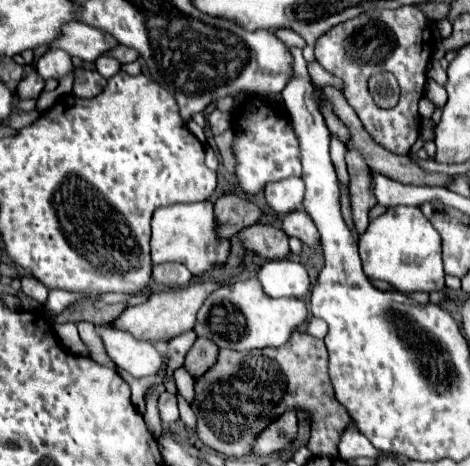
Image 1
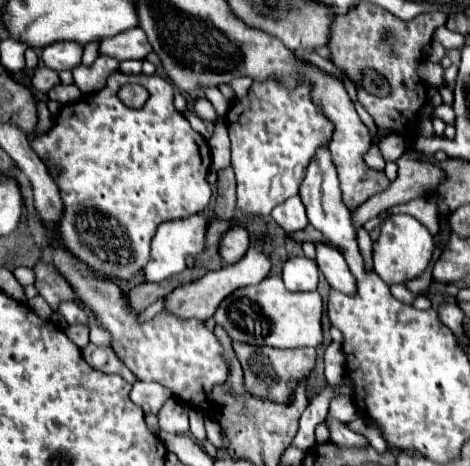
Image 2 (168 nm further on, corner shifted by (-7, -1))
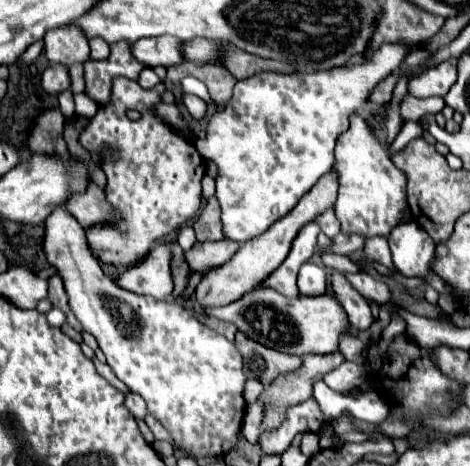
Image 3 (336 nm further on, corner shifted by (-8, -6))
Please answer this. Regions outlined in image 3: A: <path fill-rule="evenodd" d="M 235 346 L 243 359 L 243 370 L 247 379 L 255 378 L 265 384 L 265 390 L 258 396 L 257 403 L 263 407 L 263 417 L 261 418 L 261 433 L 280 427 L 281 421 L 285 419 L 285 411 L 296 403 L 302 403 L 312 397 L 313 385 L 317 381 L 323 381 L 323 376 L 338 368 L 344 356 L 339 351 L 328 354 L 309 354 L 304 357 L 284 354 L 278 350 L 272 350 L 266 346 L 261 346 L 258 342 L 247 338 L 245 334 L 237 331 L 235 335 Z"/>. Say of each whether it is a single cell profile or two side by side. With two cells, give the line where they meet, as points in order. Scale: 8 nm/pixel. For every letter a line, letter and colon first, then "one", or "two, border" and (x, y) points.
A: two, border (303, 357), (301, 365), (297, 369), (280, 373), (265, 385)

